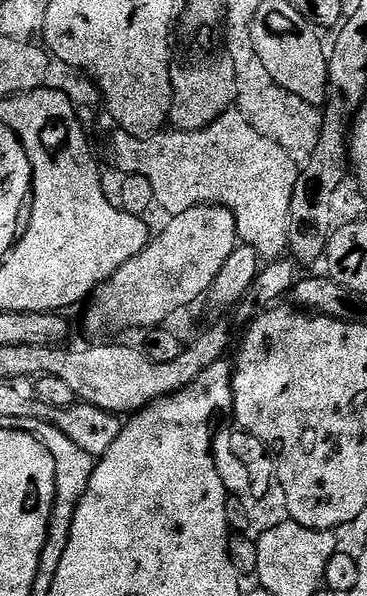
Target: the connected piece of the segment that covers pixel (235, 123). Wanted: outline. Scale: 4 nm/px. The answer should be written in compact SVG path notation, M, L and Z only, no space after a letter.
M237 109L224 112L216 121L197 131L180 129L162 130L156 135L142 137L128 135L118 130L113 139L113 163L122 171L122 176L142 175L151 181L157 199L169 210L170 216L181 215L187 209L198 209L204 202L226 207L237 217L239 235L246 244L254 247L264 260L276 261L290 250L289 232L292 231L292 201L297 183L294 180L294 165L285 151L278 150L273 143L266 142L250 130L249 124Z

